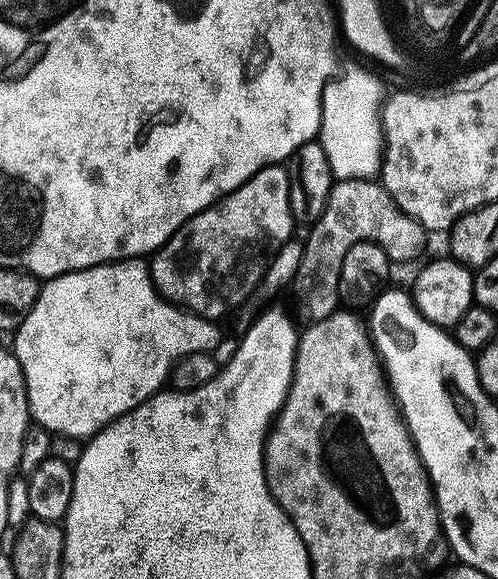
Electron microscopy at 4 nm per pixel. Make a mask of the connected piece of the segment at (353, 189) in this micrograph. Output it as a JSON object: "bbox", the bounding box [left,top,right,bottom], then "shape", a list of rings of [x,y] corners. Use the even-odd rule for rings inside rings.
{"bbox":[290,179,430,325],"shape":[[[341,179],[333,182],[324,211],[320,214],[320,220],[309,231],[312,232],[304,243],[304,256],[298,265],[298,273],[290,284],[290,292],[292,291],[293,297],[296,298],[295,318],[304,325],[322,321],[338,309],[340,303],[338,277],[342,269],[342,257],[346,257],[346,253],[355,243],[376,243],[388,254],[393,264],[399,265],[418,258],[430,239],[429,232],[424,230],[420,222],[407,215],[392,200],[387,189],[372,179]]]}

